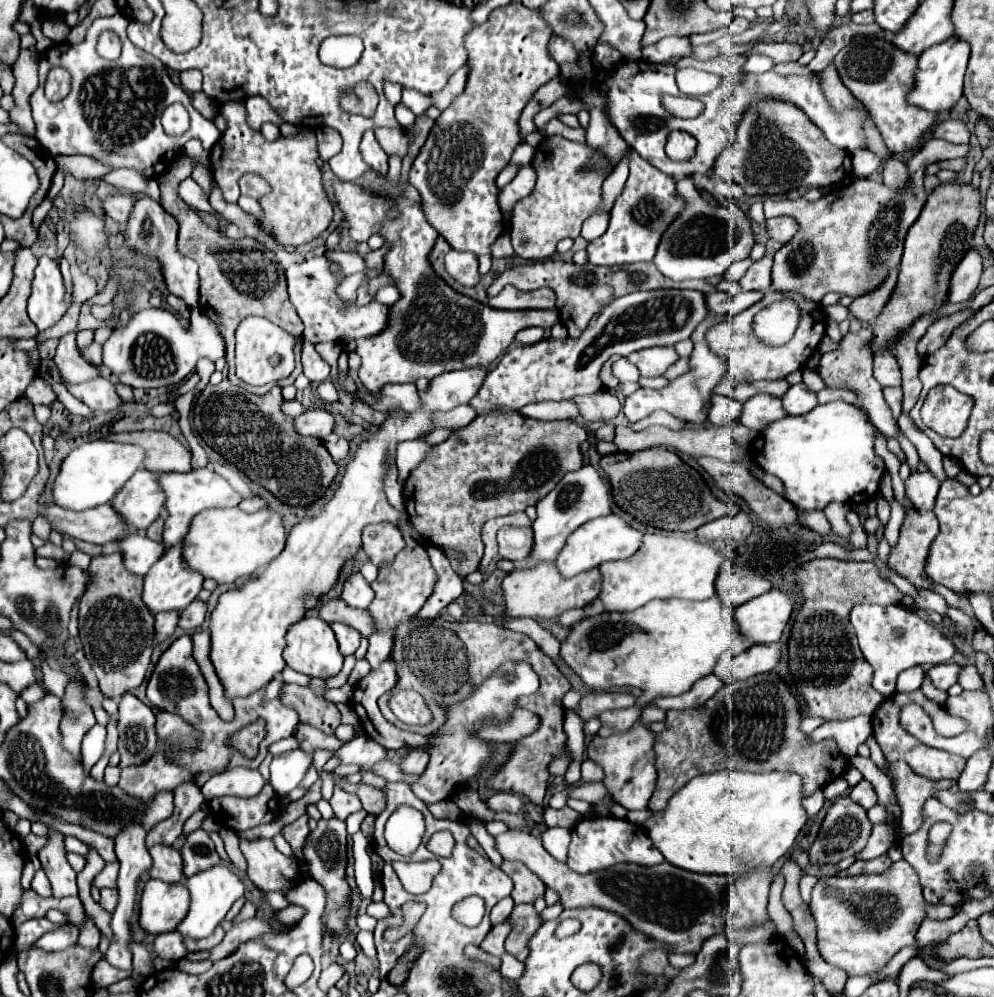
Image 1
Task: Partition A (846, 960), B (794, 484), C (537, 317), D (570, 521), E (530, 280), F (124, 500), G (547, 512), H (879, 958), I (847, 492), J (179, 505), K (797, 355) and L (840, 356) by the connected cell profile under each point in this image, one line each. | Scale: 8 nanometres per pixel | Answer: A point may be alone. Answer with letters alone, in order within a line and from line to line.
A H
B I
C
D G
E
F
J
K
L

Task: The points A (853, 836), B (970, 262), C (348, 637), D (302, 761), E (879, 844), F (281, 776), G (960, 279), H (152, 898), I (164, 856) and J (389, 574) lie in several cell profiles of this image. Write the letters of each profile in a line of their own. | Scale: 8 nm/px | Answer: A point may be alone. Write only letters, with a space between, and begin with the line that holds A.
A
B G
C
D F
E
H
I
J

